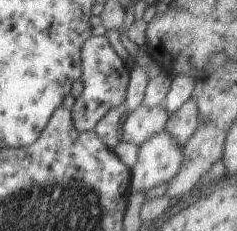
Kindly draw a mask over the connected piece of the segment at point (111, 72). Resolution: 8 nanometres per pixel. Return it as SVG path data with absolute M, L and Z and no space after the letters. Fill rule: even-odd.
M91 36L81 48L82 76L85 85L82 95L75 100L70 112L77 131L88 132L94 129L97 122L115 107L123 107L130 82L130 72L126 61L113 49L107 37Z

